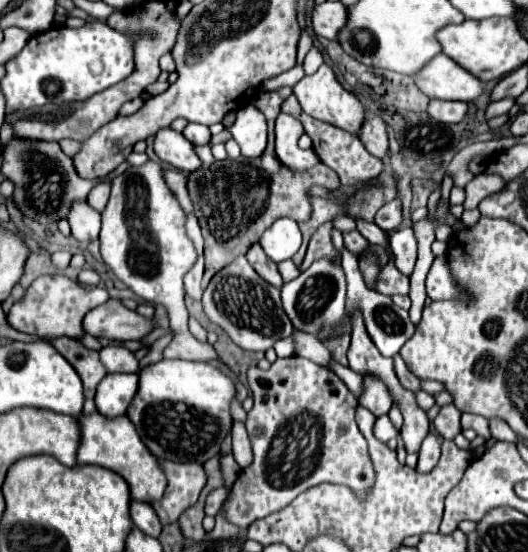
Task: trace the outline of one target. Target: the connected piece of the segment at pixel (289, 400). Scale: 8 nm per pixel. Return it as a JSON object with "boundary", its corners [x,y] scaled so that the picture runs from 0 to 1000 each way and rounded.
{"boundary":[[[570,645],[525,649],[509,670],[475,663],[468,685],[483,732],[468,750],[464,772],[479,804],[483,833],[475,844],[456,851],[434,891],[434,902],[422,913],[419,931],[426,931],[430,946],[453,957],[468,957],[483,942],[528,928],[581,884],[612,873],[661,880],[669,895],[676,895],[676,906],[691,906],[699,899],[699,888],[706,884],[710,851],[695,819],[695,801],[672,764],[676,725],[650,696],[650,688],[634,674],[623,674],[619,667],[608,667]]]}

